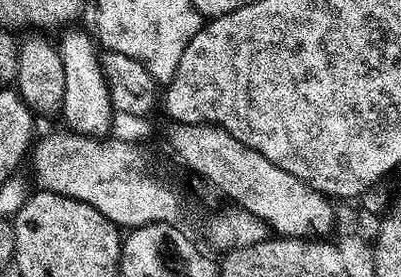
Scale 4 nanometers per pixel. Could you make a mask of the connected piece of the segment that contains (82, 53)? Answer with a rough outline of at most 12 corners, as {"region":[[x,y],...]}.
{"region":[[91,34],[59,40],[63,126],[100,139],[114,112]]}

